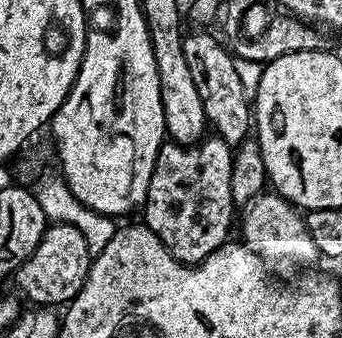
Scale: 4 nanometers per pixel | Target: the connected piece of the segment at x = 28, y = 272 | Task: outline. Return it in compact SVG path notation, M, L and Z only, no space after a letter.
M55 223L47 226L40 245L20 265L16 272L18 287L31 299L31 304L42 309L58 309L69 305L84 289L84 281L90 272L92 256L83 233L70 224Z

